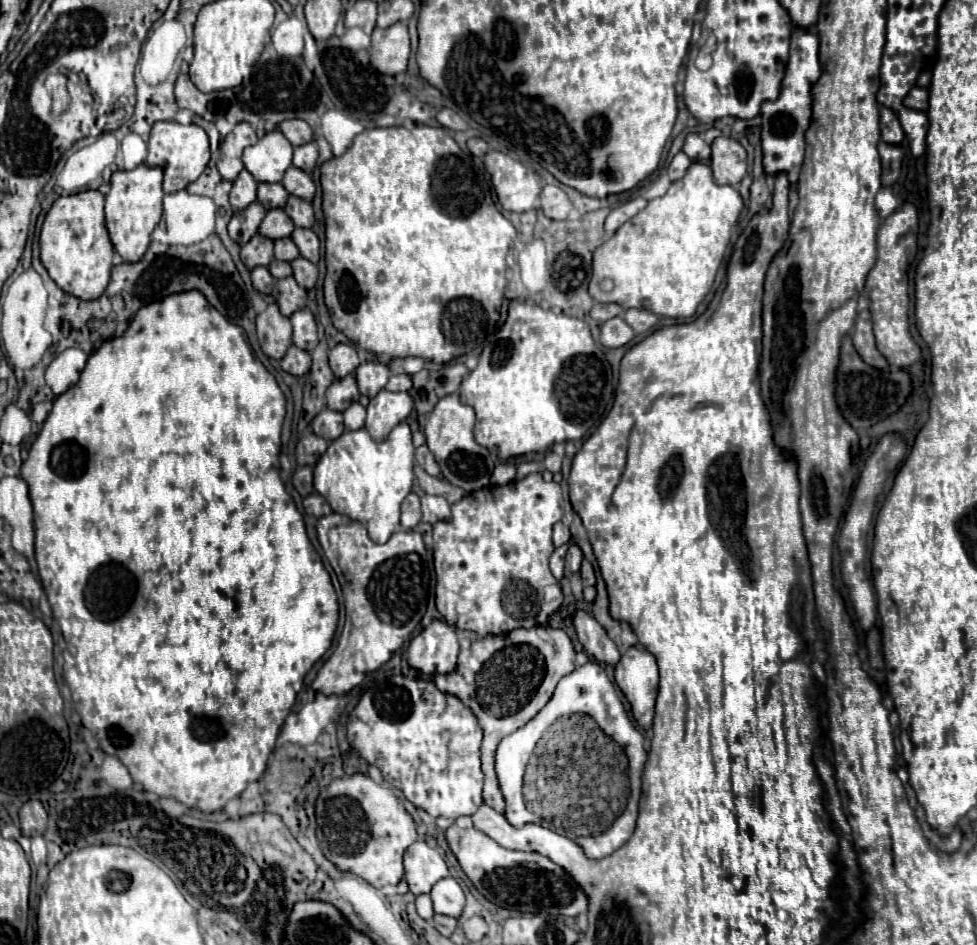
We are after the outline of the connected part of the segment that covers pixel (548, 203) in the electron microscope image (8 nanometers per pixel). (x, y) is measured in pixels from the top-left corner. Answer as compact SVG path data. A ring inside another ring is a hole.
M545 186L541 192L541 202L543 202L545 216L553 220L567 220L569 212L573 210L571 200L559 186Z

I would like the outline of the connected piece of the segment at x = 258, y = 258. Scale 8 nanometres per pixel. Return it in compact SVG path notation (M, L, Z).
M255 234L243 248L241 248L241 260L247 266L247 270L253 270L257 266L269 266L273 260L273 240Z

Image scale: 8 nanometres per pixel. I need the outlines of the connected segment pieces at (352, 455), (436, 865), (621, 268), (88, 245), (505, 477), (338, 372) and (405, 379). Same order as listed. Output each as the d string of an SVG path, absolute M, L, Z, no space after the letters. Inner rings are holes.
M407 422L397 424L391 430L389 438L383 442L375 442L365 432L365 428L349 430L349 432L341 434L337 440L333 440L329 444L325 456L321 456L321 460L317 462L313 486L329 502L333 512L345 514L345 516L361 522L367 528L369 538L373 542L385 544L399 526L399 506L405 500L405 496L411 492L411 486L413 486L413 452L415 452L415 448L411 444L411 430L409 430Z
M419 840L411 844L405 852L405 880L409 882L409 890L419 896L429 892L431 886L449 876L449 868L441 854L427 846L427 842Z
M693 162L687 174L673 182L665 196L651 200L629 224L623 224L593 254L593 278L589 294L595 302L615 302L621 308L645 308L657 316L691 318L709 294L725 248L731 240L731 228L737 224L743 200L733 186L717 186L709 164Z
M85 190L57 198L45 216L39 248L43 266L63 292L81 300L99 298L107 288L113 268L113 244L105 228L103 194L99 190Z
M499 464L495 468L495 474L491 476L491 484L507 484L511 480L515 480L515 474L517 474L517 466L515 464Z
M337 344L329 350L329 366L335 374L335 378L343 378L347 374L353 374L359 366L357 350L351 344Z
M397 374L397 376L391 376L387 386L385 386L389 392L401 392L401 390L411 390L411 378L407 374Z

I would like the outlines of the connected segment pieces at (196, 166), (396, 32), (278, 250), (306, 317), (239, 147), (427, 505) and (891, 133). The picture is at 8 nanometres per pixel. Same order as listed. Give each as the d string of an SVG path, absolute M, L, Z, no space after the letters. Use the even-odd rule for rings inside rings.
M155 122L151 128L147 148L149 148L149 154L147 154L145 164L151 168L153 166L163 168L163 174L165 174L163 192L165 194L185 190L193 180L197 180L203 174L209 162L209 138L205 130L195 124L183 126L179 122Z
M397 22L389 28L375 28L369 48L371 64L381 74L401 74L407 70L409 60L409 32L407 22Z
M281 238L281 240L275 240L275 258L277 260L285 260L285 262L291 262L299 256L299 250L297 246L293 244L291 238Z
M305 308L299 310L291 316L291 326L293 326L293 344L305 352L311 352L319 340L317 340L317 324L313 314Z
M241 122L237 124L223 140L221 154L217 160L217 170L225 180L235 180L237 174L243 170L243 162L241 162L241 154L245 146L251 146L257 142L257 134L255 130L247 124Z
M421 496L421 506L423 506L423 522L435 524L439 520L449 520L451 512L449 512L449 504L443 496Z
M881 106L881 138L883 138L883 142L893 144L893 146L899 146L905 138L897 116L893 114L893 110L889 110L885 106Z

